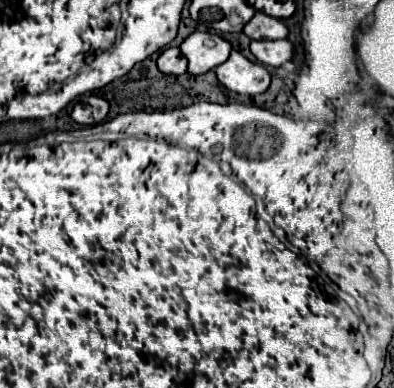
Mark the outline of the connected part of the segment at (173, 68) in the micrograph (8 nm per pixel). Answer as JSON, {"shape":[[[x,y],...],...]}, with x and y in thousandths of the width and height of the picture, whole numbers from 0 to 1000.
{"shape":[[[426,124],[426,129],[416,129],[406,139],[406,149],[401,149],[396,165],[401,165],[406,186],[416,186],[416,191],[452,196],[452,191],[472,191],[477,186],[477,160],[462,144],[457,124]]]}

